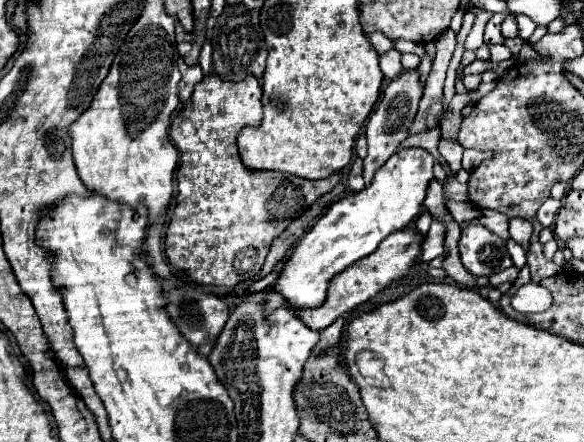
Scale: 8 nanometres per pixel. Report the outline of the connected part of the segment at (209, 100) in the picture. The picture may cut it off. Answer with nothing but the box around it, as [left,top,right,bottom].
[165,74,341,288]

